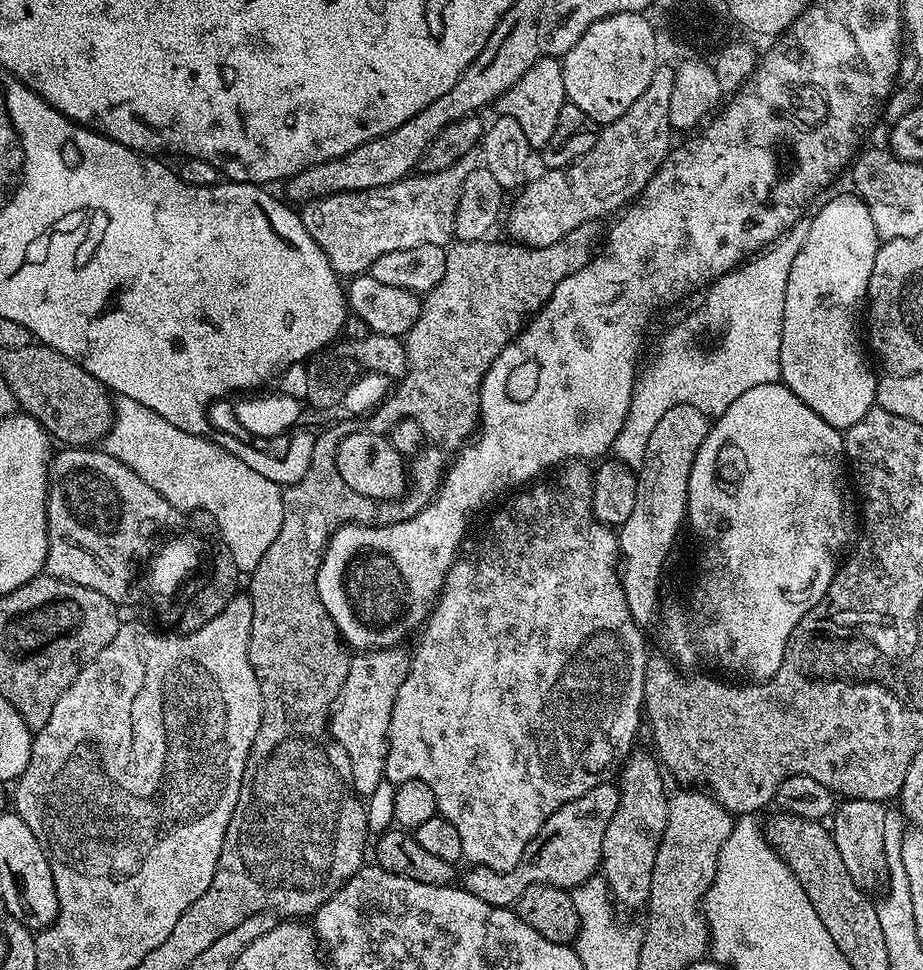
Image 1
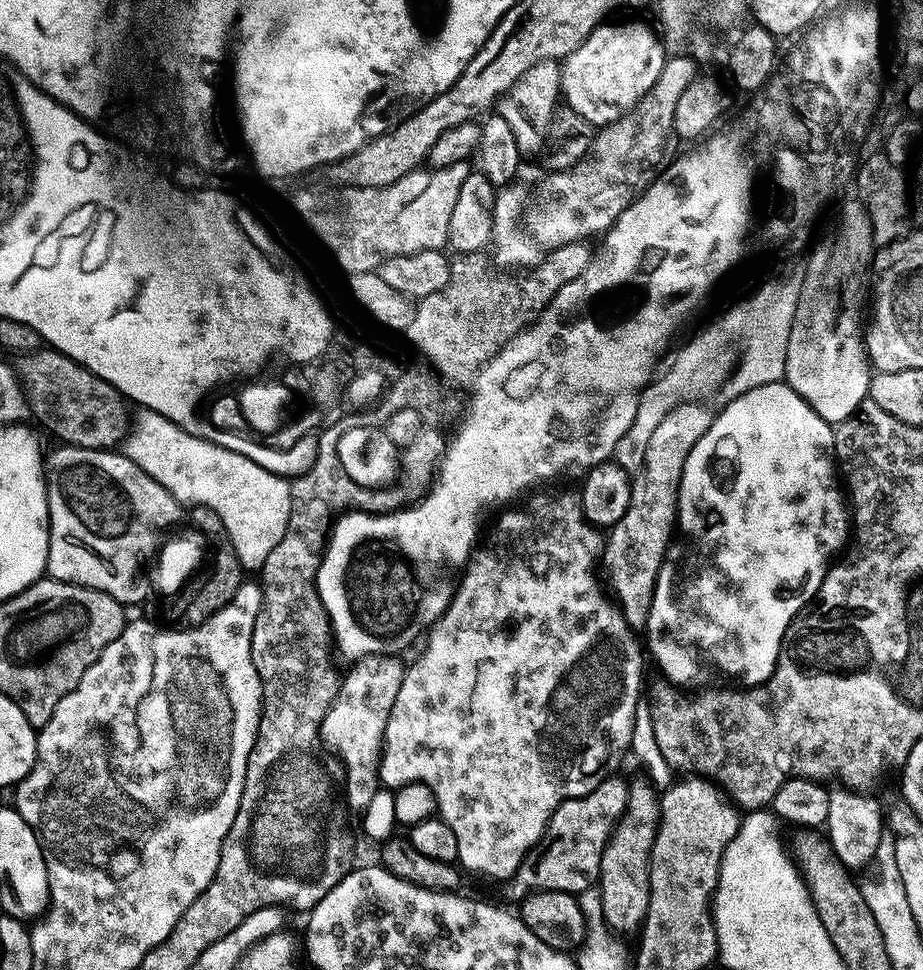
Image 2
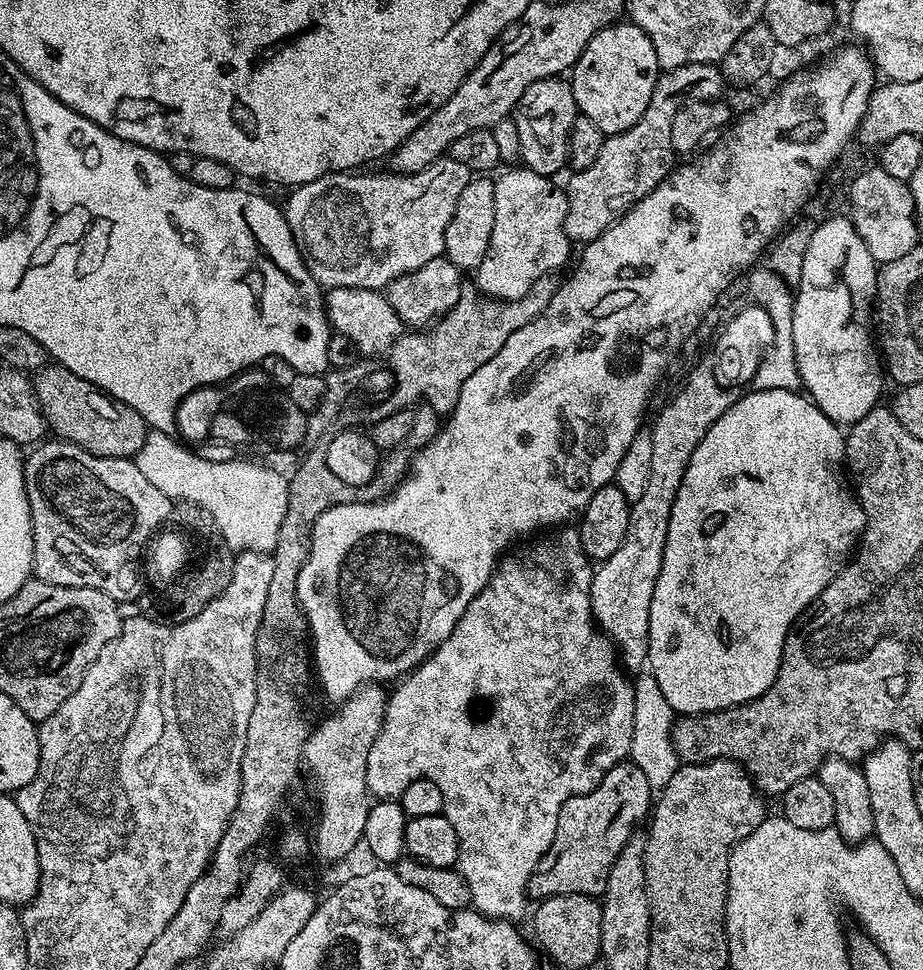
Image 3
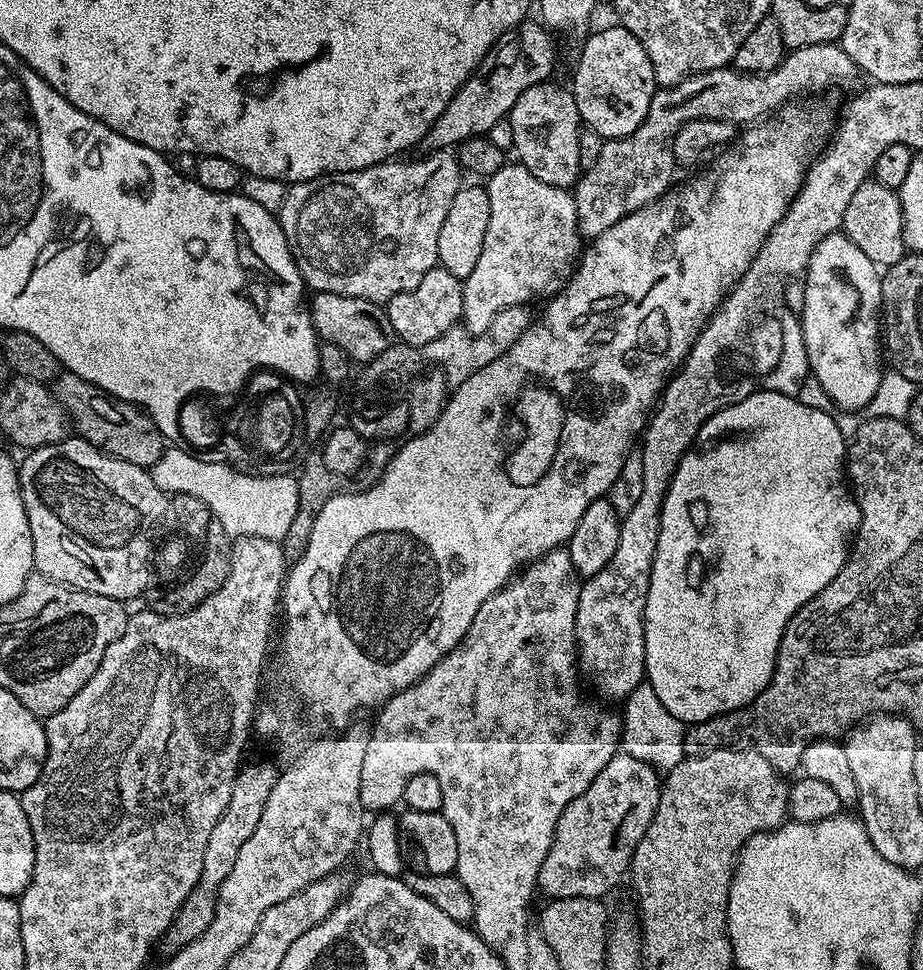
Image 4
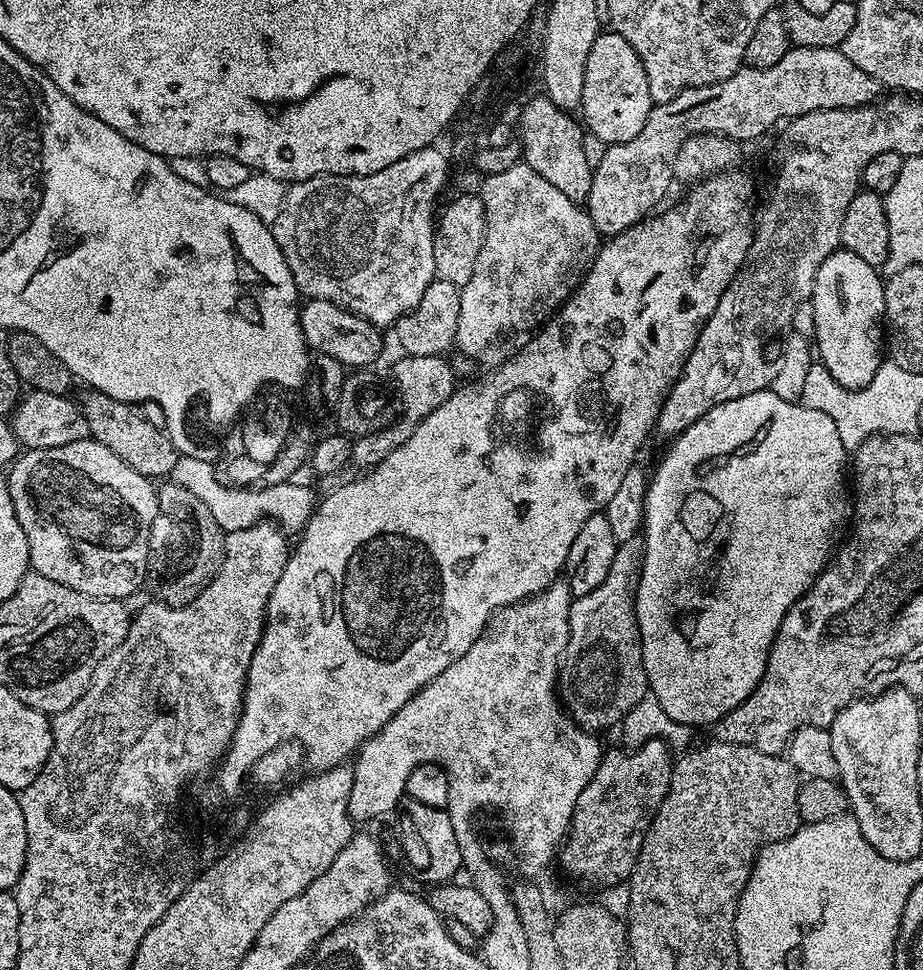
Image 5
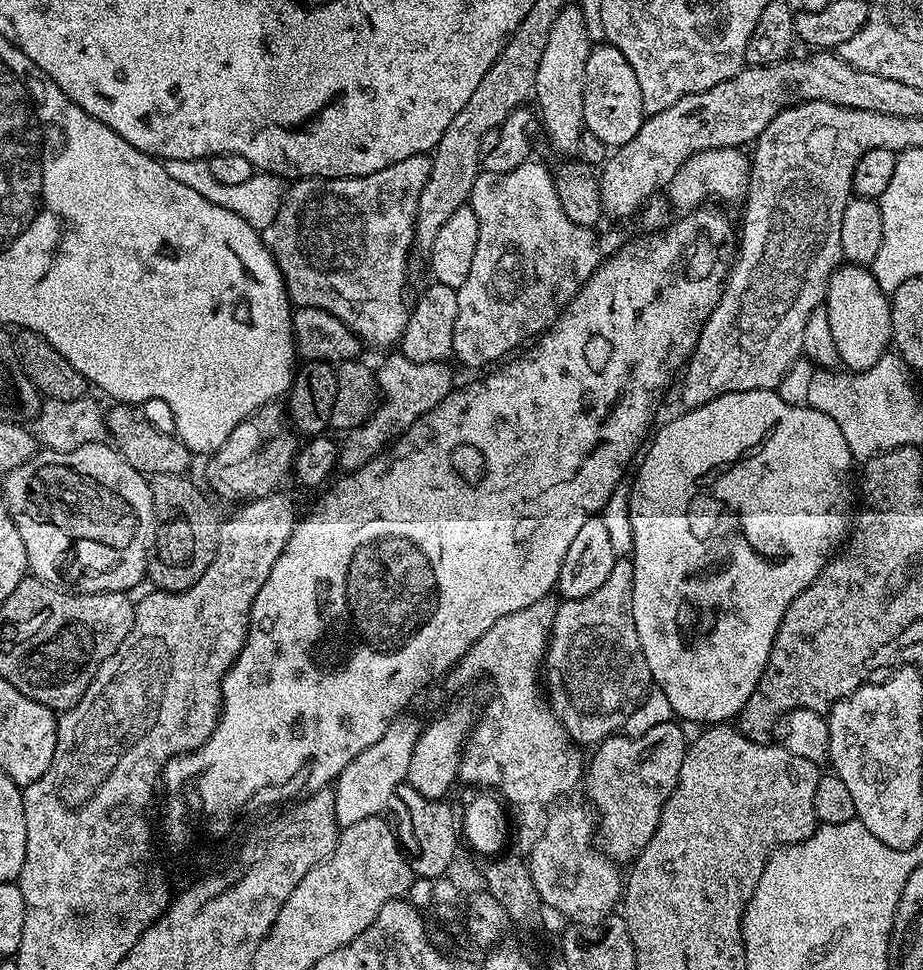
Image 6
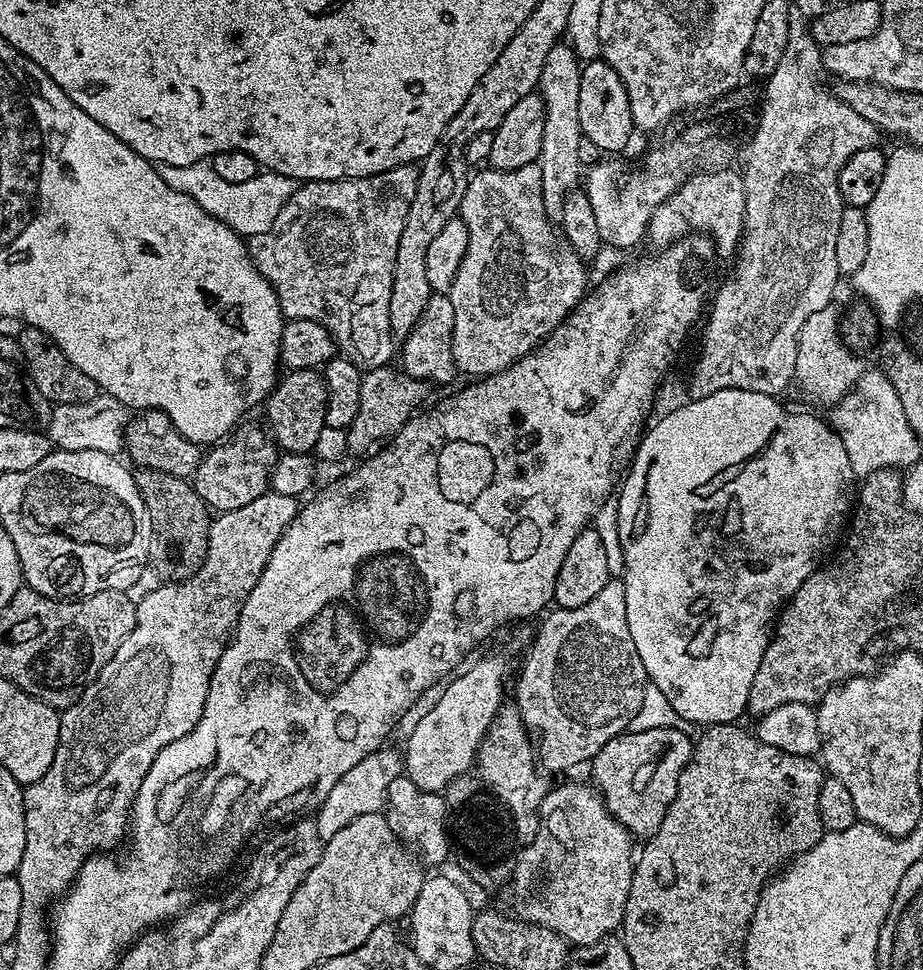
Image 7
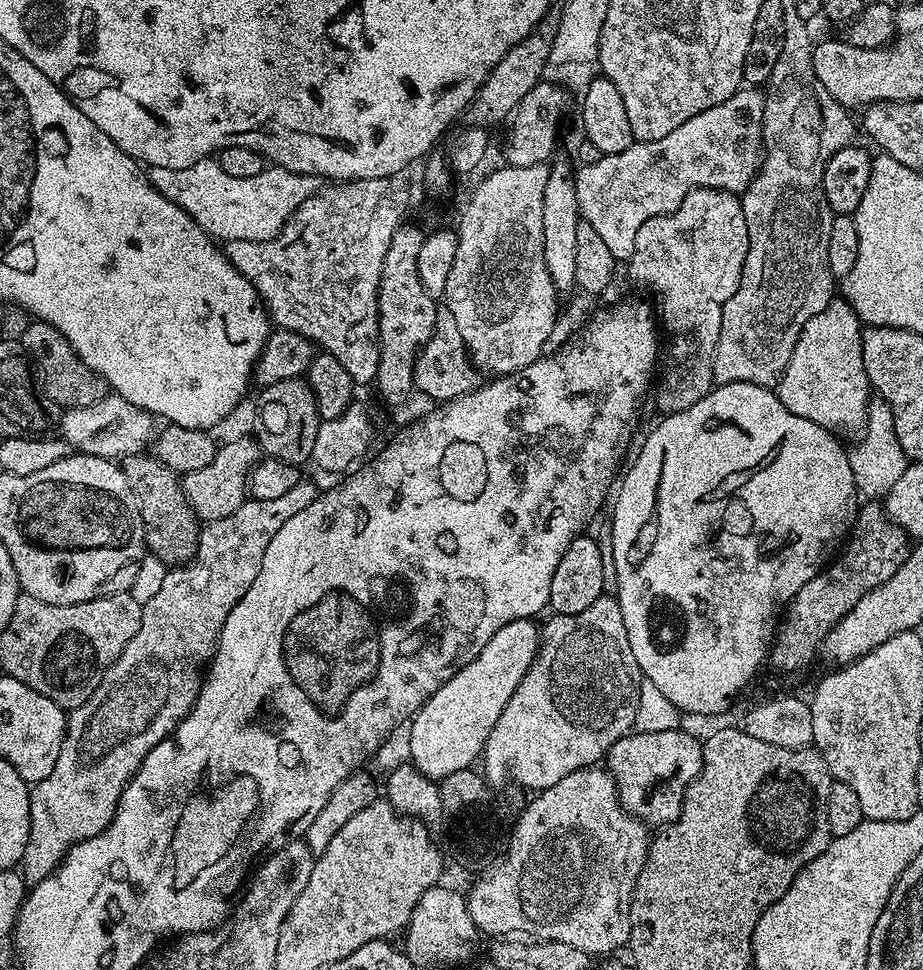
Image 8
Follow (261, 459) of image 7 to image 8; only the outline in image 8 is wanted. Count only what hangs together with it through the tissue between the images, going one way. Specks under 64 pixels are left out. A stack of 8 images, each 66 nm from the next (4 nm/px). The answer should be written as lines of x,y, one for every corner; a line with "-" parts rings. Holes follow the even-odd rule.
240,436
229,444
221,443
210,466
202,466
202,470
183,473
184,493
201,521
221,520
234,514
244,505
246,493
249,491
249,476
252,475
252,470
261,456
260,445
255,439
248,437
247,440
246,437

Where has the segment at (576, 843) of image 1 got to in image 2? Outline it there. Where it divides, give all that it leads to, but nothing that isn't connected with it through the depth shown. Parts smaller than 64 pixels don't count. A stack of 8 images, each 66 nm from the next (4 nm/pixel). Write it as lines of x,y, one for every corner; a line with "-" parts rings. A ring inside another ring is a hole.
620,774
607,776
588,796
570,798
554,810
548,831
544,833
542,849
525,859
510,881
516,902
533,892
571,892
579,894
593,887
600,879
602,856
617,824
628,809
630,784

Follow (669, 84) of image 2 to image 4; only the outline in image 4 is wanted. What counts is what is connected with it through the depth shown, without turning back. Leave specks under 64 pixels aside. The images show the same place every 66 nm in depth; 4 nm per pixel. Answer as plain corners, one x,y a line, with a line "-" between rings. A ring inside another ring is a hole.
839,43
834,44
815,44
814,46
802,46
801,48
791,49
785,55
784,61
780,63
777,68
770,70
769,72
762,72
759,74
749,74
737,70
735,67
729,66
727,68
715,68
709,72
695,72
692,76
685,76
683,80
678,81
676,84
672,84
668,88
660,88
652,96
650,102
650,110
646,114
646,118
642,122
642,126
638,126
638,130
634,130
634,134
629,136
623,136
620,140
605,140
602,146
602,154
598,154
598,162
587,165
583,169
582,175
574,185
574,195
577,206
577,226
580,228
581,237
595,238
603,234
606,230
610,230
610,226
614,226
614,222
622,222
622,218
626,218
630,214
634,214
634,210
638,210
642,206
646,206
650,202
657,200
663,192
667,192
669,188
673,187
674,179
672,180
672,171
678,168
676,159
674,158
674,138
678,134
678,130
682,127
687,120
728,120
731,124
737,126
752,126
756,121
763,120
766,116
771,116
773,112
777,112
779,108
784,107
785,104
795,101
797,98
812,98
817,94
816,92
824,92
827,88
832,88
835,84
848,84
852,79
858,76
858,69
856,63
852,61
845,52
840,49

